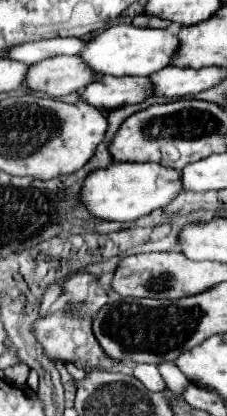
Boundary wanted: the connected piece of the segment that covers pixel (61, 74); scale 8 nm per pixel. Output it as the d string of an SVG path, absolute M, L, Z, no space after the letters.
M53 57L29 67L29 77L25 77L25 87L29 91L61 97L81 91L91 81L93 73L81 63L79 57Z

